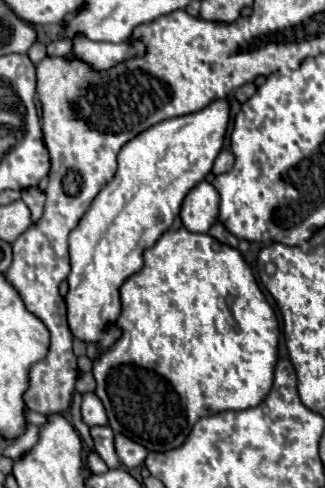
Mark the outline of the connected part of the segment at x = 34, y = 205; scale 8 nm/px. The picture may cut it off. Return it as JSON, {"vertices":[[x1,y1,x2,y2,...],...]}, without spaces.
{"vertices":[[36,186,34,188,26,188,22,192,22,200,26,202,26,206,32,212,32,222,38,224,40,218,42,218,42,212,44,212,44,194]]}

